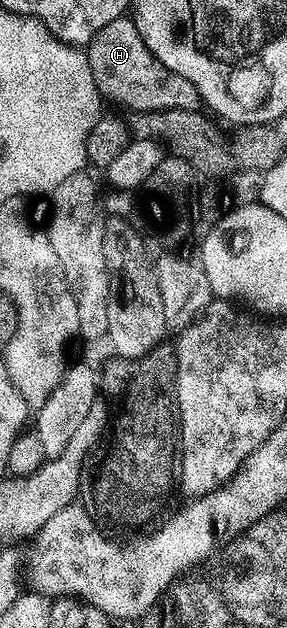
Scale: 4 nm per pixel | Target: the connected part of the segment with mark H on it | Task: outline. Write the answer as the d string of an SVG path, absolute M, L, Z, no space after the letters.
M122 18L103 26L103 30L99 30L89 41L87 55L95 86L106 101L114 100L133 112L154 114L169 110L191 111L202 107L199 90L195 90L195 86L191 86L183 74L167 70L167 66L163 66L163 62L151 54L132 19Z

